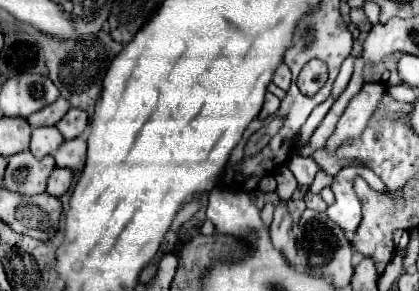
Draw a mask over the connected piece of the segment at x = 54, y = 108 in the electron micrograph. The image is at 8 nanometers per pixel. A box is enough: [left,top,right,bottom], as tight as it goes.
[26,98,70,128]

